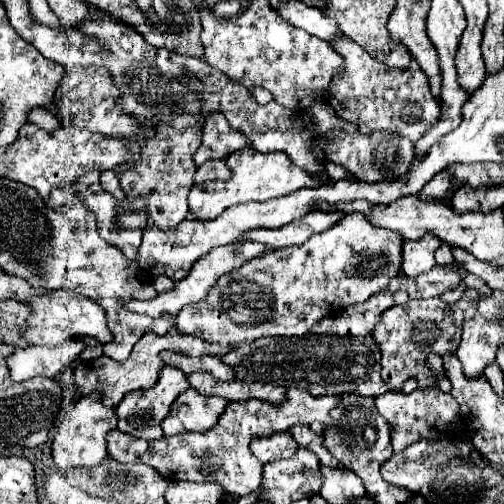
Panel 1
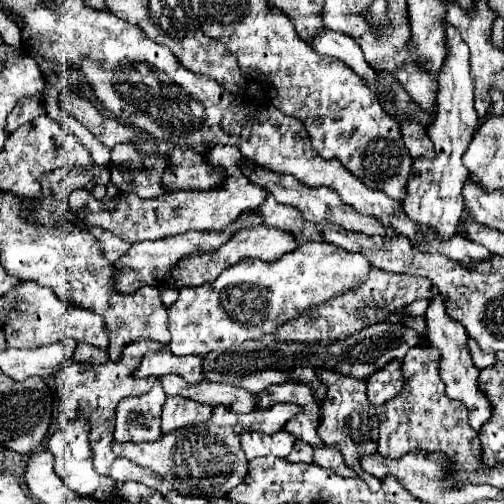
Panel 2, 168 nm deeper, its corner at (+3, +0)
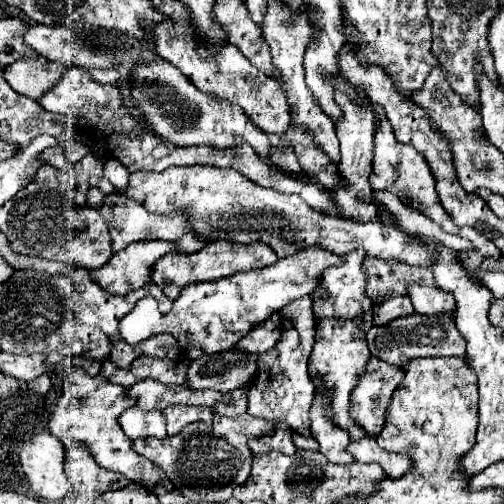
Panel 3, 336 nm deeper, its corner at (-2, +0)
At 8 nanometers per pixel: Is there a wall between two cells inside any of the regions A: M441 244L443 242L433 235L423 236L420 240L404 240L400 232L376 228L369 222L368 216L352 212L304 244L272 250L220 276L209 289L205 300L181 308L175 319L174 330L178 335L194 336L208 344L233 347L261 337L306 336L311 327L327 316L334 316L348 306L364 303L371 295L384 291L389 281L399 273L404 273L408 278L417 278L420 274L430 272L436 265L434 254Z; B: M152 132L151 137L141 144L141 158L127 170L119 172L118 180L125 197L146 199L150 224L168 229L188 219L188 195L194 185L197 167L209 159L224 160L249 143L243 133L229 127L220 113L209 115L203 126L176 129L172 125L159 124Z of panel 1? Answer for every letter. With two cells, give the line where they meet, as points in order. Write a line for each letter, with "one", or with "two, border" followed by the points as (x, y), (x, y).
A: two, border (404, 240), (401, 248), (401, 271)
B: two, border (202, 126), (201, 141), (192, 156), (192, 160), (197, 166)

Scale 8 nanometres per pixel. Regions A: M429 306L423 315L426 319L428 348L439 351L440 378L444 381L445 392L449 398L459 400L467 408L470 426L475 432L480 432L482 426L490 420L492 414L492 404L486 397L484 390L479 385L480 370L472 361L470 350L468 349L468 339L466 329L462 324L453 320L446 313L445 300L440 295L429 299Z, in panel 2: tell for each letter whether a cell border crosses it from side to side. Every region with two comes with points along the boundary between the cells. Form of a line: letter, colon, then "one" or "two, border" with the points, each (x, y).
A: one

